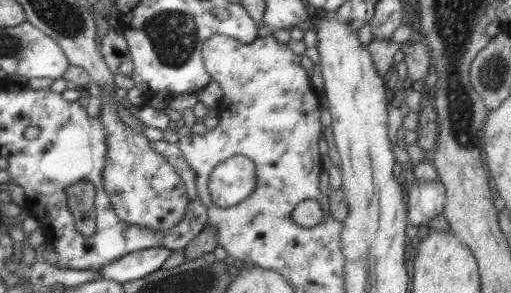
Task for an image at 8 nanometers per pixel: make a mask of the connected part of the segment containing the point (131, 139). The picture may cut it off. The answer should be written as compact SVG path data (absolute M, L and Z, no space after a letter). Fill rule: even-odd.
M101 91L102 111L99 115L106 134L107 154L102 170L104 191L120 221L147 227L154 231L172 229L182 221L189 199L187 187L173 165L160 155L142 132L126 127L119 117L115 99Z

